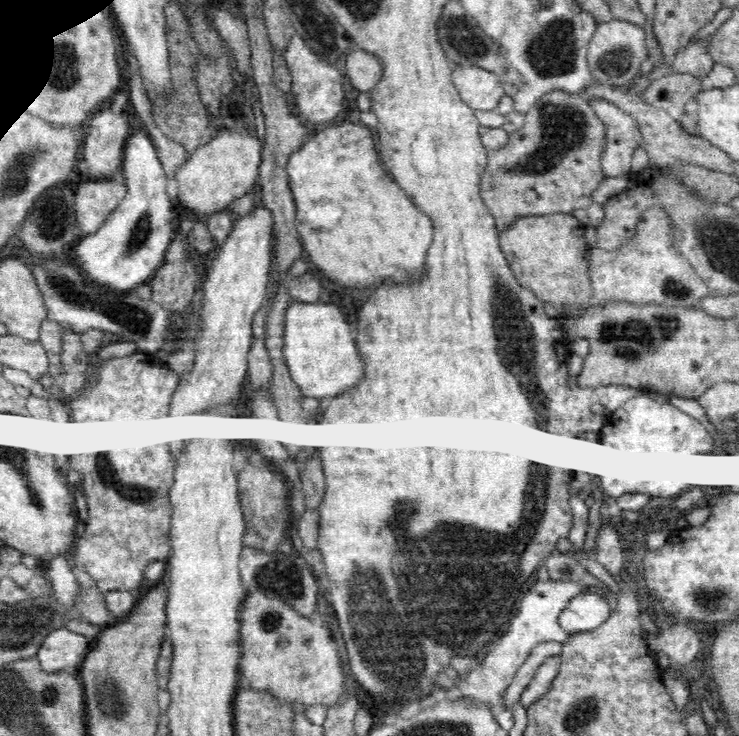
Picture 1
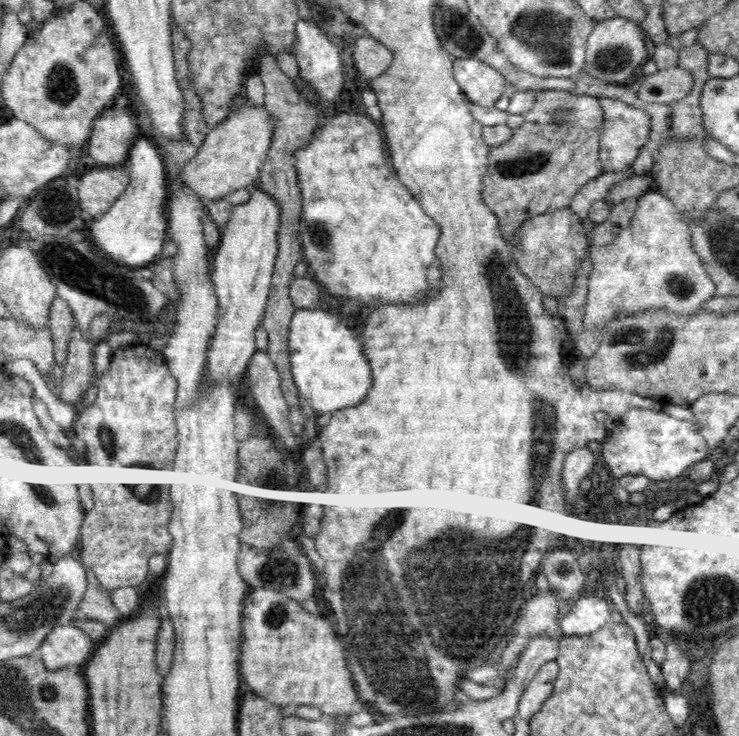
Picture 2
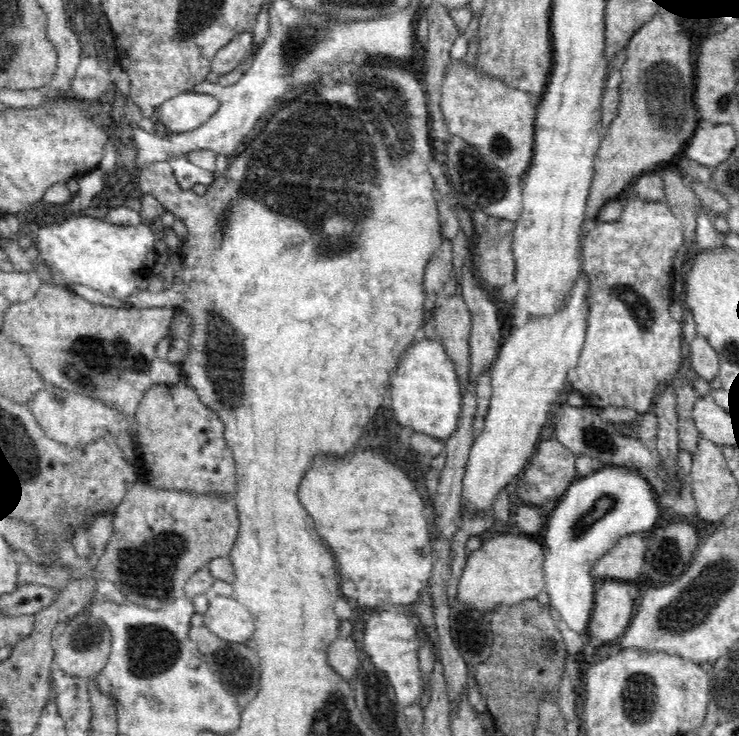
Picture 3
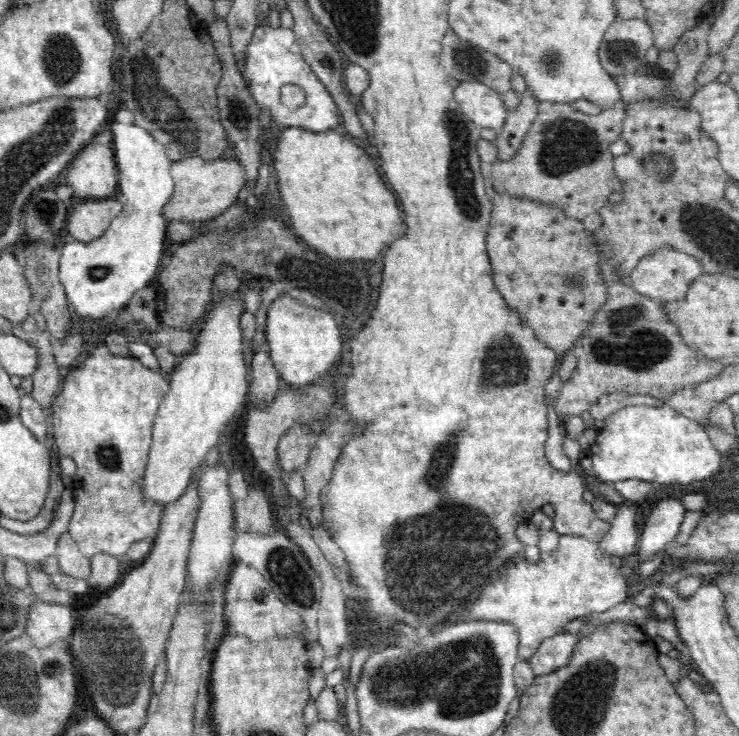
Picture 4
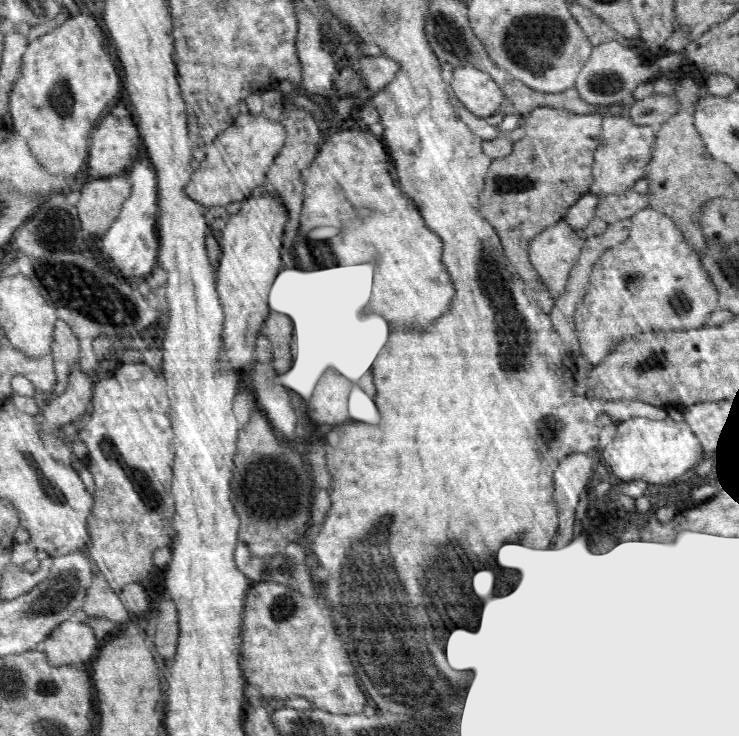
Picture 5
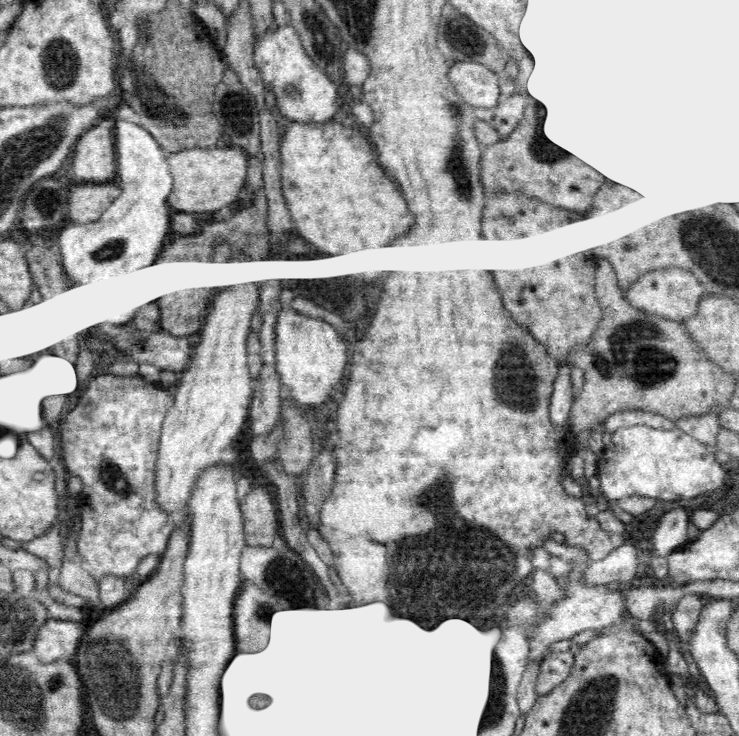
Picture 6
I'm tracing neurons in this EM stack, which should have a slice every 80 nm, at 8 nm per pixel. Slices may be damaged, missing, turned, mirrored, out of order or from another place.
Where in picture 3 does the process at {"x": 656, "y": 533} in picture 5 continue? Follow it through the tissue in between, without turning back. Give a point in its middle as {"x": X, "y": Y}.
{"x": 6, "y": 161}

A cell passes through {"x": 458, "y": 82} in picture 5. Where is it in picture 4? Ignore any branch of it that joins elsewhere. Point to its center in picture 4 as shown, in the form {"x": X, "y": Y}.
{"x": 485, "y": 107}

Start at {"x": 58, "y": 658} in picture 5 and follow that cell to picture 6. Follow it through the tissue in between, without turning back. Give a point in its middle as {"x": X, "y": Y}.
{"x": 58, "y": 640}

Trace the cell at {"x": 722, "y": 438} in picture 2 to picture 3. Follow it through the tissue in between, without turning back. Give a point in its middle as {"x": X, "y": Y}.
{"x": 16, "y": 286}

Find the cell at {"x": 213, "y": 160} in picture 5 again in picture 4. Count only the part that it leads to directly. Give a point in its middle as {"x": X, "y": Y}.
{"x": 204, "y": 189}

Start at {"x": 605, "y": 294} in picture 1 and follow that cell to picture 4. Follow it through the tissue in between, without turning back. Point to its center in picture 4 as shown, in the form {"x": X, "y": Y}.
{"x": 666, "y": 275}

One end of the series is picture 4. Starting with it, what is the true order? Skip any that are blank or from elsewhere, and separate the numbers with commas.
4, 6, 3, 1, 2, 5

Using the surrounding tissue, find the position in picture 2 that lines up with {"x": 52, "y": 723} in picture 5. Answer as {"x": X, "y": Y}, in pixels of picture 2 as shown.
{"x": 51, "y": 731}

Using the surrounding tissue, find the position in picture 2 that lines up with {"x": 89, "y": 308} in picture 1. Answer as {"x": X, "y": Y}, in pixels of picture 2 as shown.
{"x": 92, "y": 288}

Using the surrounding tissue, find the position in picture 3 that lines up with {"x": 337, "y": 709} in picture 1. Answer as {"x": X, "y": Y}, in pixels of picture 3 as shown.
{"x": 442, "y": 46}

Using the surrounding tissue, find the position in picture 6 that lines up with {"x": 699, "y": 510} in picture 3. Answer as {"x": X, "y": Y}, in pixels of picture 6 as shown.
{"x": 21, "y": 252}

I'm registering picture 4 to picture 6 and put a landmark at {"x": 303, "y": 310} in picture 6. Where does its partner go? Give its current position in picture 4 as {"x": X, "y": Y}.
{"x": 301, "y": 301}

